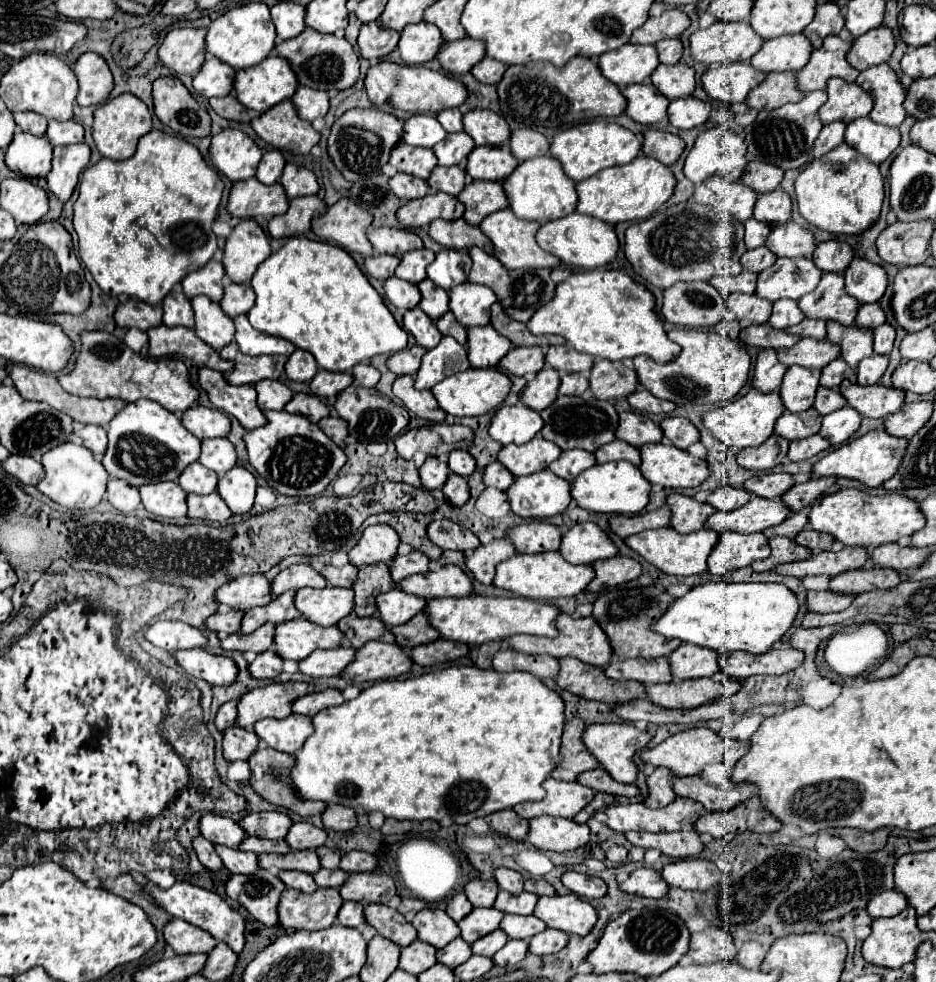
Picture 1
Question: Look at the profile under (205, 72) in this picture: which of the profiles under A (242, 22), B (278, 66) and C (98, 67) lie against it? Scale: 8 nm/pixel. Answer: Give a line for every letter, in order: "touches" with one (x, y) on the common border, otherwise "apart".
A: touches (222, 61)
B: touches (233, 81)
C: apart

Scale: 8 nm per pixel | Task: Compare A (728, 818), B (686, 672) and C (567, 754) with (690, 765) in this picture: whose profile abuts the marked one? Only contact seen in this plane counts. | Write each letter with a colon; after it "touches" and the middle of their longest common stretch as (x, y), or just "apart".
A: apart
B: apart
C: apart

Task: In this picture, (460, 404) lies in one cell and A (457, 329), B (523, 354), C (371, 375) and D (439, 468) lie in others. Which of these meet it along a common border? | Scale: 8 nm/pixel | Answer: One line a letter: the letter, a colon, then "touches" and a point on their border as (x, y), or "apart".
A: apart
B: touches (503, 371)
C: apart
D: apart

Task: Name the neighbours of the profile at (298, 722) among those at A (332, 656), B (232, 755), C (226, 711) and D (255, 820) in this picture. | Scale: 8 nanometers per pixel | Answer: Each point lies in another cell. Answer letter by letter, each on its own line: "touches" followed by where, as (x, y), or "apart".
A: apart
B: touches (257, 736)
C: apart
D: apart

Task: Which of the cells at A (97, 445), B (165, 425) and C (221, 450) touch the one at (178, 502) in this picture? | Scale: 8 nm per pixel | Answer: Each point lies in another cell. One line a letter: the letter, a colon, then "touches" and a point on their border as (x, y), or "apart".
A: apart
B: touches (158, 482)
C: apart

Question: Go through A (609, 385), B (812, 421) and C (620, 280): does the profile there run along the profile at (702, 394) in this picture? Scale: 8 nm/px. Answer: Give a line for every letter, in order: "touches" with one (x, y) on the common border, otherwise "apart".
A: touches (636, 374)
B: apart
C: touches (661, 362)

